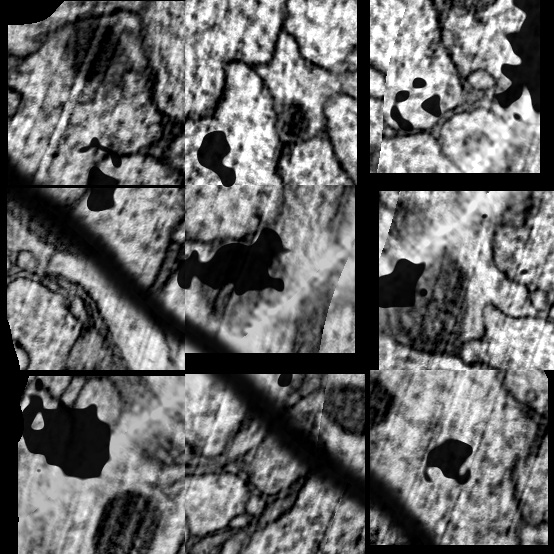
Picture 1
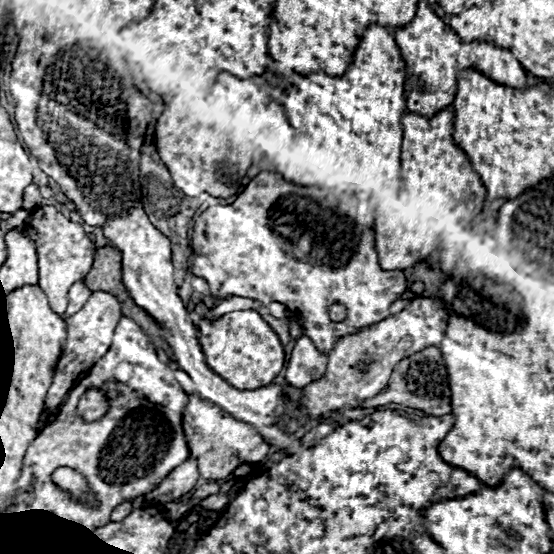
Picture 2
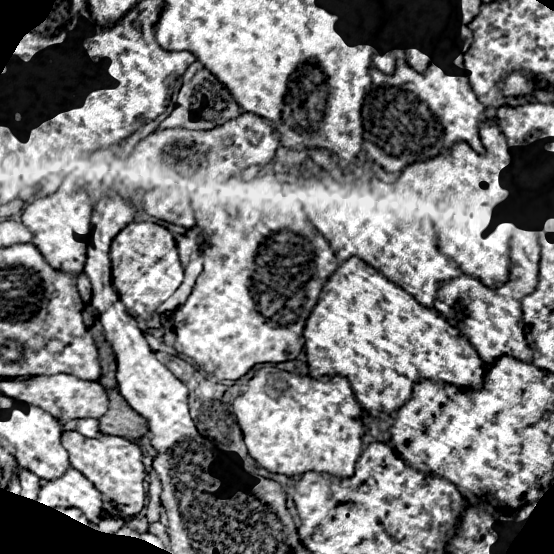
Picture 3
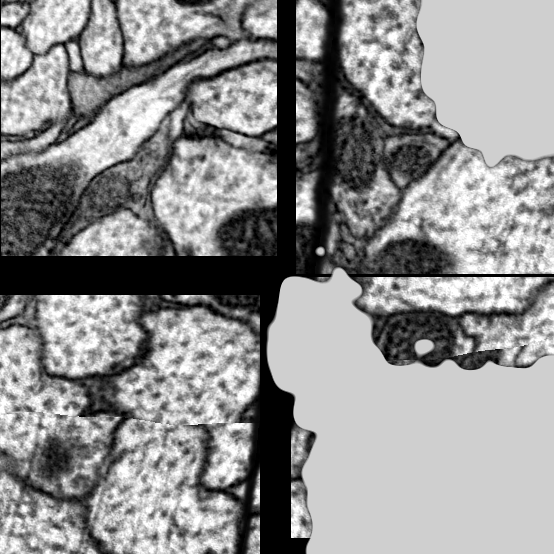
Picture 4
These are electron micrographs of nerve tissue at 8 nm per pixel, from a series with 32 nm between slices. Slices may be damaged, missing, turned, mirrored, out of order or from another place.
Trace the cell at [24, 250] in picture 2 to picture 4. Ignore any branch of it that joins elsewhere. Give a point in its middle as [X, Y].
[10, 56]

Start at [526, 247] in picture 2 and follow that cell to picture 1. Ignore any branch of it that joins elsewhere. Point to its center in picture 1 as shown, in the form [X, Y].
[437, 302]

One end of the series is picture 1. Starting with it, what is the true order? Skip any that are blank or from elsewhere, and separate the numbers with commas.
1, 4, 3, 2

